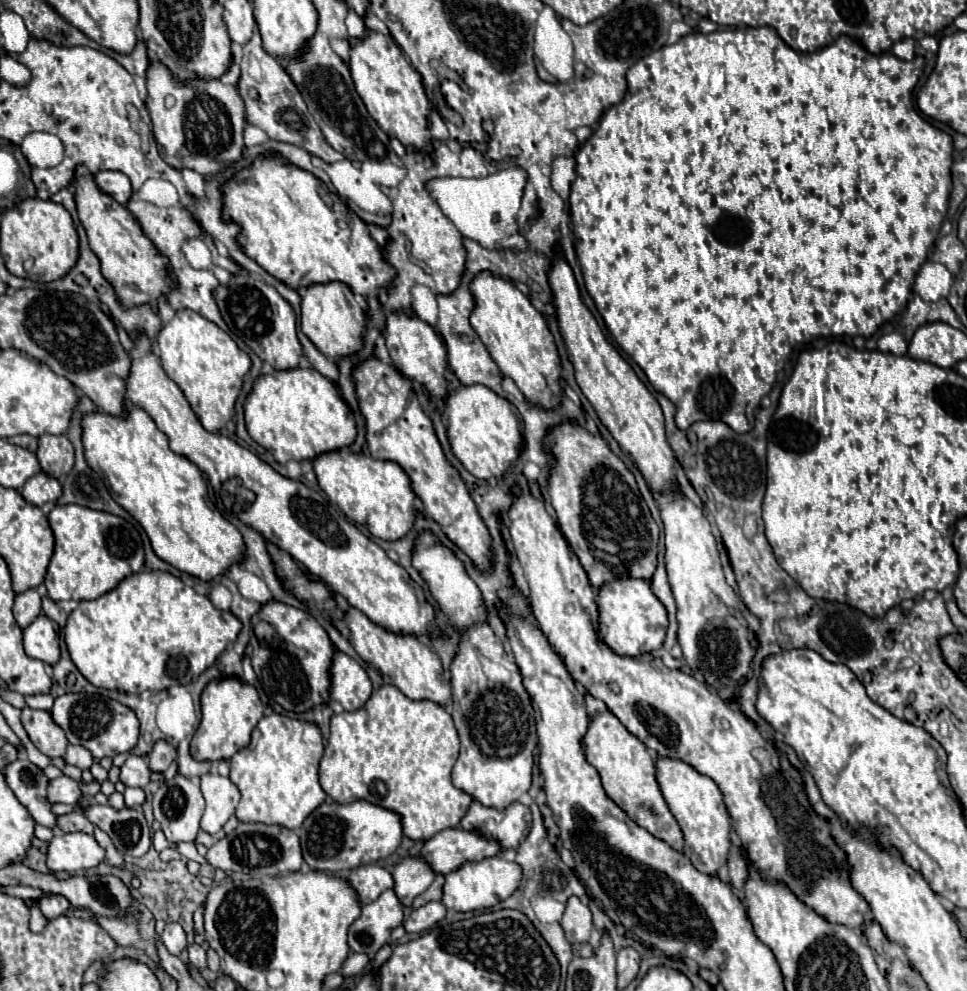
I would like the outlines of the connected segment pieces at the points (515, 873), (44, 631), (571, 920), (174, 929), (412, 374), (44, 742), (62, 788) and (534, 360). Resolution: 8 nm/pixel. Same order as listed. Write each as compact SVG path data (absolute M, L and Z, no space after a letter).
M502 856L482 858L482 862L464 862L458 870L446 874L444 882L444 906L458 912L482 912L508 898L522 880L522 868L516 862L508 862Z
M40 614L28 628L24 628L24 650L32 658L56 664L60 658L60 646L54 620Z
M570 896L566 902L564 916L560 920L566 938L574 942L588 942L592 932L592 912L586 904L580 902L580 898Z
M168 924L166 930L164 930L164 934L162 934L162 942L168 948L168 952L174 954L174 956L180 956L182 950L188 946L186 934L184 934L184 930L182 930L180 924Z
M394 312L386 320L386 348L390 352L392 364L412 382L424 386L436 400L446 398L448 394L448 382L444 378L444 372L448 370L446 366L446 346L440 338L440 334L420 320L414 314L408 312Z
M24 708L20 718L22 718L24 730L28 732L28 738L40 752L44 752L50 758L60 758L66 754L66 746L68 746L66 734L52 720L50 712Z
M60 776L48 782L48 800L54 802L64 802L64 804L74 804L82 796L82 790L76 780L68 776Z
M478 272L470 280L468 288L474 298L470 324L488 348L492 360L498 364L500 372L504 376L510 376L530 402L542 408L558 406L562 392L562 368L554 336L550 334L544 316L510 280L498 278L492 272Z

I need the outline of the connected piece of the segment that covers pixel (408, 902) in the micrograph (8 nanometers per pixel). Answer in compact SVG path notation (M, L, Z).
M408 856L394 868L394 892L404 906L412 906L412 900L422 894L434 880L436 872L420 856Z

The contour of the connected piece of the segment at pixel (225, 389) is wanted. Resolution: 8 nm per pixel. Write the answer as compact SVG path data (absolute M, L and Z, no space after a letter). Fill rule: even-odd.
M178 310L174 318L162 326L156 342L162 368L180 386L202 426L210 432L220 432L228 418L232 418L234 400L242 388L242 378L250 370L248 354L244 354L214 322L192 310Z

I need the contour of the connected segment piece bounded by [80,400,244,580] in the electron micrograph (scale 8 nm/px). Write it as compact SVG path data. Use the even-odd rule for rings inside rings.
M124 400L124 412L120 416L112 416L106 412L90 412L82 416L80 424L84 458L88 466L108 482L112 498L142 524L152 542L154 552L164 562L202 580L212 580L214 576L224 574L230 564L242 558L242 536L228 520L222 518L222 514L210 502L202 472L188 458L178 456L170 450L168 438L156 428L154 420L140 406Z

